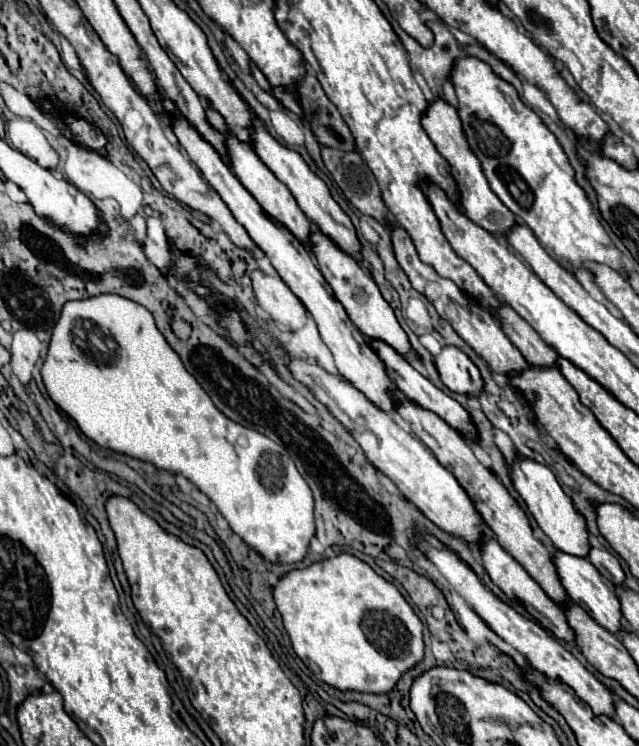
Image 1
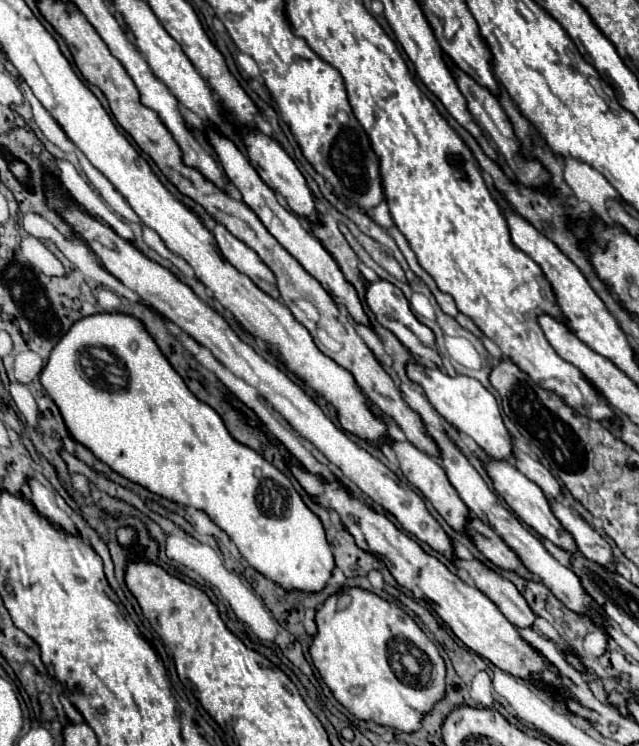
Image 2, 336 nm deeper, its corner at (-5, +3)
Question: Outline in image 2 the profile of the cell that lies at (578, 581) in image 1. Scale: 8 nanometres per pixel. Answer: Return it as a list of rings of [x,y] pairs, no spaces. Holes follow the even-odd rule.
[[[493,460],[489,466],[485,466],[485,470],[487,470],[487,474],[491,476],[497,494],[503,496],[503,500],[511,506],[511,510],[515,512],[515,516],[517,516],[521,522],[525,522],[529,528],[533,528],[541,538],[547,538],[549,542],[553,542],[557,548],[561,548],[561,550],[565,550],[565,552],[569,552],[569,554],[577,554],[577,544],[575,544],[573,536],[571,536],[571,534],[561,526],[561,522],[555,518],[555,514],[553,514],[553,510],[551,510],[551,506],[549,506],[549,500],[545,498],[545,494],[541,492],[541,488],[539,488],[535,482],[527,480],[527,478],[525,478],[513,464],[509,464],[509,462]]]

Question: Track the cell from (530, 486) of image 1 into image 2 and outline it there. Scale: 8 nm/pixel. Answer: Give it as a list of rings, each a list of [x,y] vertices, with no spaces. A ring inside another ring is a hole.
[[[417,362],[407,364],[407,374],[413,382],[417,382],[425,390],[425,396],[429,398],[433,408],[451,426],[455,426],[459,432],[471,436],[491,458],[505,460],[505,462],[513,460],[511,434],[503,424],[497,400],[489,390],[485,390],[481,386],[479,380],[469,378],[469,376],[455,376],[453,378],[453,376],[443,374],[439,368],[429,368],[429,366],[423,366],[423,364],[417,364]]]

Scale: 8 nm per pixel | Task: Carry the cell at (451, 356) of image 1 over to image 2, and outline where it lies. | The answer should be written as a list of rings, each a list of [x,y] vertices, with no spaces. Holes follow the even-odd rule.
[[[379,280],[379,282],[373,282],[373,284],[369,282],[369,288],[367,288],[367,304],[375,312],[379,324],[383,324],[385,328],[389,328],[413,356],[421,358],[423,362],[429,362],[429,364],[435,364],[435,366],[443,366],[441,354],[437,350],[437,342],[435,342],[433,330],[417,320],[417,316],[409,308],[409,300],[405,298],[405,294],[397,286],[393,286],[387,280]]]

